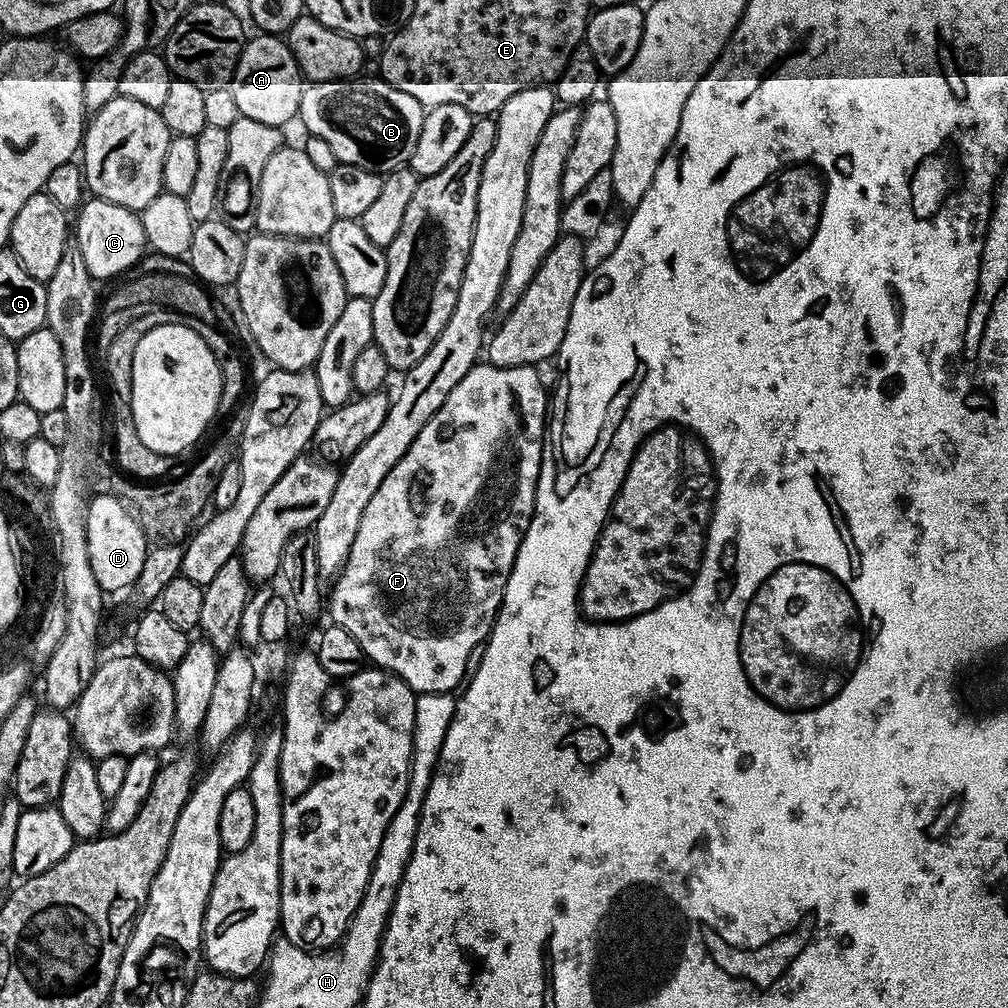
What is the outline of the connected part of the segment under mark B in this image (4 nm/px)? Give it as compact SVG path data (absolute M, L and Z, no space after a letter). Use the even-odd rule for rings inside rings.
M360 74L355 78L349 78L347 80L317 80L309 83L305 87L302 98L300 99L299 123L304 123L305 133L308 136L317 136L327 142L330 150L334 150L334 154L339 163L349 164L350 166L362 166L362 170L370 170L371 172L381 174L399 172L401 168L405 167L411 161L412 155L414 154L414 146L418 146L418 134L422 134L422 122L424 121L426 109L424 105L418 102L418 98L410 98L410 94L402 94L402 90L390 86L383 78L377 78L375 75L373 75L374 77L364 75Z

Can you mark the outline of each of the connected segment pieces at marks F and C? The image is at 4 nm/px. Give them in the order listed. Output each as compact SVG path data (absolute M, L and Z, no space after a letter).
M480 362L477 363L475 368L471 368L471 370L468 371L466 378L462 378L462 382L458 382L458 386L454 386L454 390L450 390L450 394L446 398L444 405L433 414L430 422L426 422L426 426L422 426L422 430L418 434L418 438L414 438L410 450L406 450L406 454L397 462L394 470L390 470L390 474L386 474L386 478L382 478L382 486L378 486L378 490L375 492L374 498L370 498L370 503L366 506L366 510L362 510L362 522L358 522L358 534L354 534L354 546L350 548L350 554L346 558L344 567L340 569L338 575L335 577L334 583L336 583L336 585L333 586L332 593L327 593L326 612L327 615L332 615L332 617L330 617L331 623L342 626L342 630L350 630L350 634L354 634L354 638L358 638L358 646L362 646L365 657L367 657L375 667L382 668L385 672L392 672L398 678L402 678L402 682L406 682L406 686L410 686L412 691L417 694L423 694L425 692L452 692L461 687L462 681L469 671L468 659L470 658L470 654L477 651L477 649L487 641L488 634L492 631L492 621L496 619L496 614L500 610L500 603L506 590L506 582L510 578L510 570L514 566L516 555L518 554L518 546L530 526L532 513L536 510L536 487L538 486L538 478L540 477L540 463L546 455L546 420L544 424L544 415L548 412L548 396L544 393L544 384L540 381L540 376L536 372L539 371L532 366L527 368L499 368L487 362Z
M92 198L87 201L79 209L78 215L80 217L75 217L74 220L74 242L78 246L78 250L82 250L82 262L86 262L86 270L90 275L93 276L97 281L100 280L108 280L111 278L111 276L116 276L119 274L119 272L124 272L127 270L127 268L132 268L135 266L136 263L140 260L140 255L143 254L143 252L146 252L146 241L144 239L144 227L142 226L142 222L140 221L139 215L133 209L131 208L123 208L122 206L118 206L114 202L110 202L109 200L101 200L99 198Z

